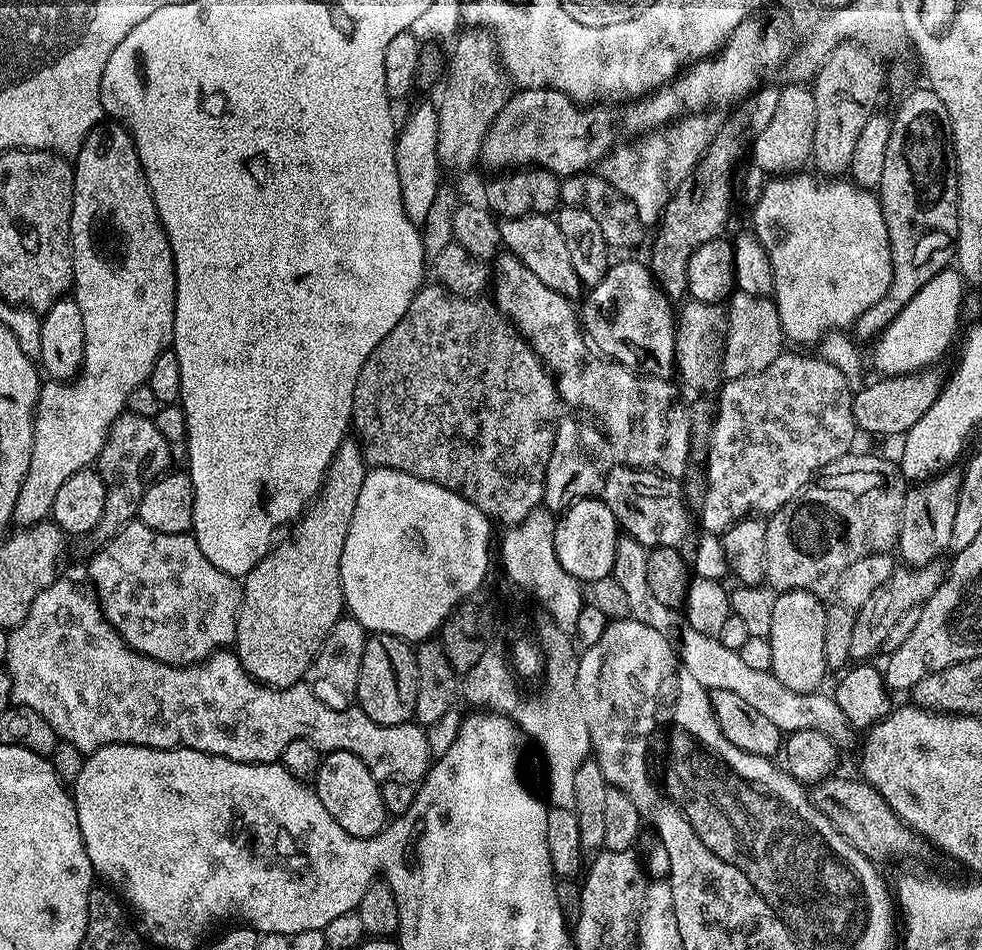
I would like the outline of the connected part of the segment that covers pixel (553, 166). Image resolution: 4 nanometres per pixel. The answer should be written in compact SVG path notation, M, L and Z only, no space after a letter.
M521 88L513 91L498 118L494 118L482 142L479 163L485 164L492 174L504 174L509 170L535 166L550 170L561 178L577 176L579 172L587 172L593 166L599 165L617 147L616 116L611 111L615 112L608 106L581 106L566 93L553 88Z

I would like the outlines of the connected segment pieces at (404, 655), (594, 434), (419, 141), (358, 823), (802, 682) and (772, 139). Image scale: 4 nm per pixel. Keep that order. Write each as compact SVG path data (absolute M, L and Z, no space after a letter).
M385 632L369 635L362 654L362 670L358 674L356 704L374 722L394 726L409 723L416 714L418 670L413 645Z
M576 414L568 415L561 419L560 425L556 428L554 450L546 466L543 507L553 514L565 512L570 505L579 500L599 497L603 493L610 470L617 463L608 437L599 426L591 419L581 418Z
M420 104L399 125L396 133L396 165L398 186L402 186L402 206L416 225L423 225L434 194L442 186L442 169L438 162L438 114L437 105Z
M330 752L320 761L320 769L314 777L314 787L318 798L322 798L322 806L330 810L334 822L346 830L346 834L354 834L365 840L383 832L386 813L382 794L381 781L370 774L368 767L352 752Z
M806 590L781 592L773 602L770 632L770 662L772 673L782 686L795 692L814 692L821 687L824 675L830 672L826 662L826 604L821 597Z
M788 82L788 85L783 85L772 120L752 144L751 159L766 174L795 174L801 171L812 159L817 119L818 106L814 106L811 87L804 82Z

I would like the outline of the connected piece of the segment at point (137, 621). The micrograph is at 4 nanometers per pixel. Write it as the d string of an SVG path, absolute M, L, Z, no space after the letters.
M137 518L126 526L122 526L122 530L118 530L115 534L109 536L99 547L100 549L93 554L92 561L88 564L88 576L92 579L93 584L91 584L91 587L94 589L96 599L100 601L100 608L104 612L104 617L108 619L110 626L114 626L116 633L128 643L129 648L134 649L138 654L154 658L158 662L199 664L206 657L227 649L235 641L236 620L240 617L241 581L235 576L218 570L218 566L214 566L214 562L210 562L210 558L206 558L206 554L202 554L202 546L198 546L195 536L186 532L182 534L162 534L158 530L150 530L150 526L146 526Z

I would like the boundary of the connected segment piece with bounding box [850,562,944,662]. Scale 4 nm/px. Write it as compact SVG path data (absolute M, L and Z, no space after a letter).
M938 562L923 564L921 568L908 566L897 567L892 577L870 594L870 598L856 613L852 641L850 642L851 659L864 662L880 648L880 643L888 636L888 631L907 614L908 611L919 609L934 594L944 577L943 565Z

